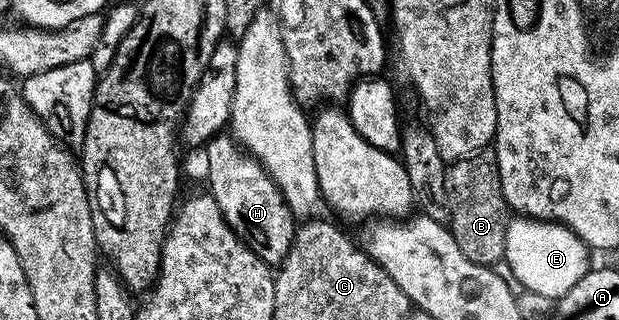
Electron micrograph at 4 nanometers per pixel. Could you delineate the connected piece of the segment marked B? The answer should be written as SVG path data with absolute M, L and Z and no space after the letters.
M485 150L480 154L466 156L464 160L452 161L448 169L448 187L451 189L452 199L457 199L451 229L463 254L471 262L490 266L504 260L511 209L503 198L497 160L492 151Z

